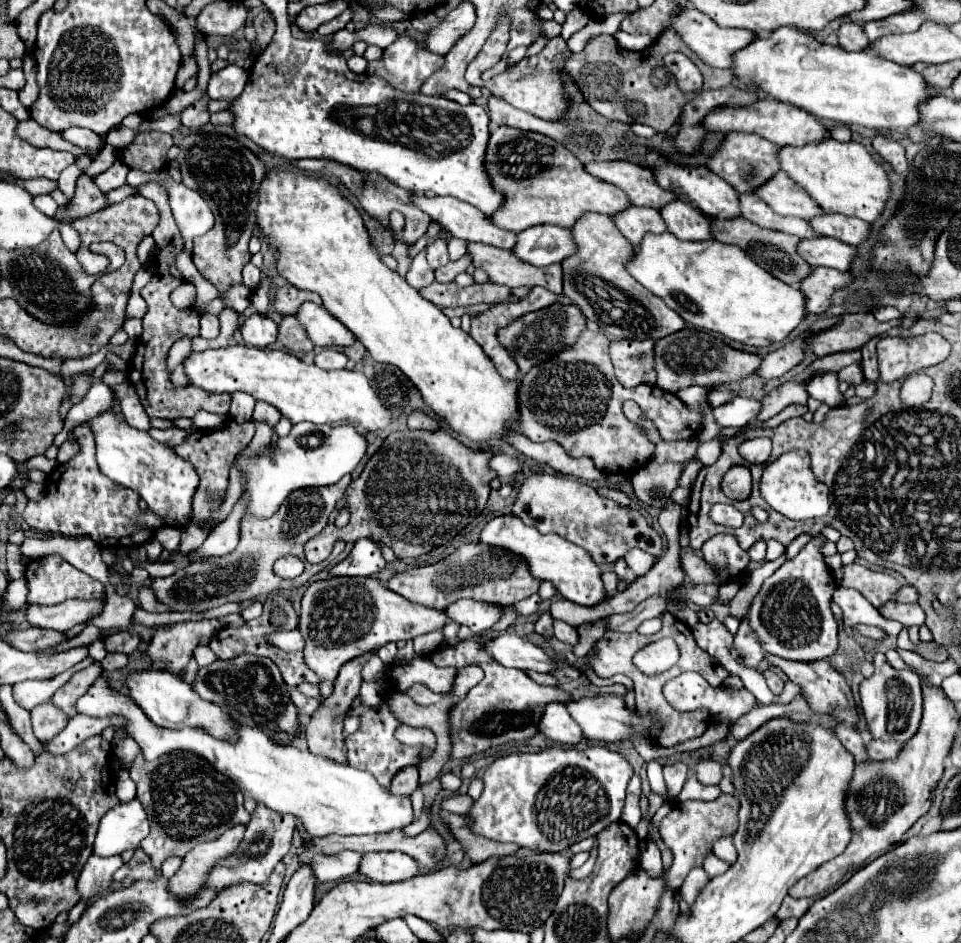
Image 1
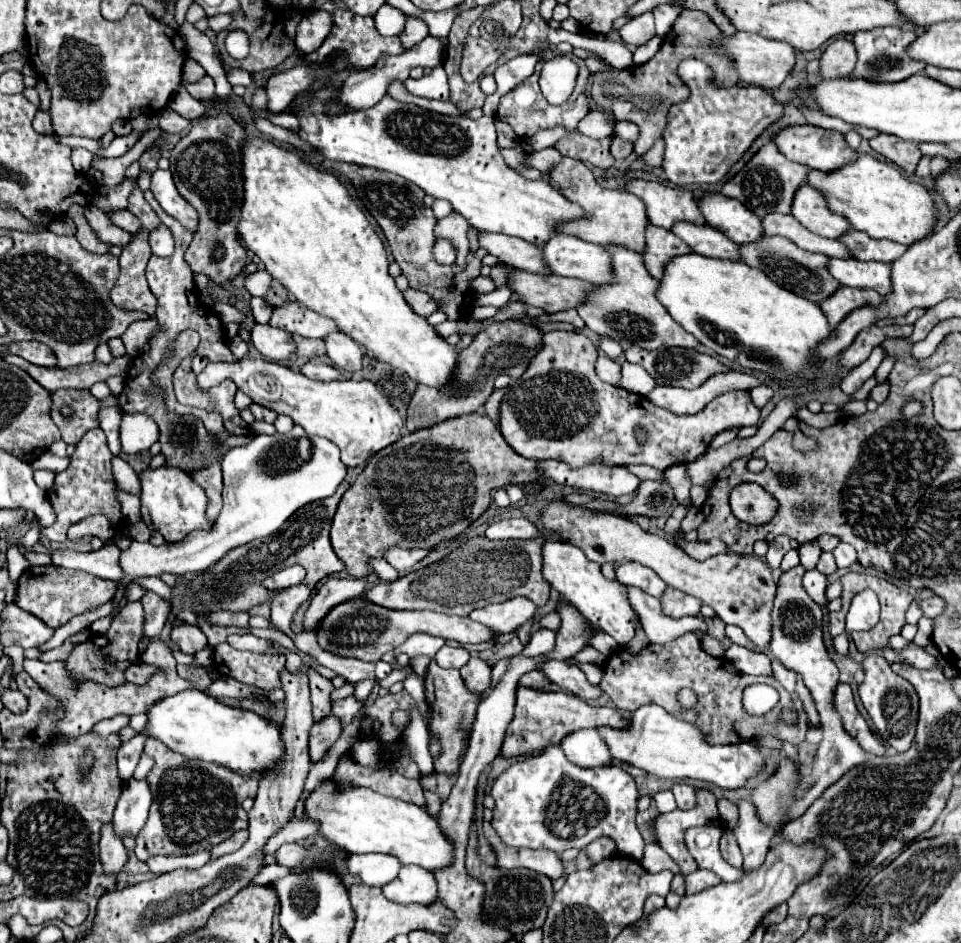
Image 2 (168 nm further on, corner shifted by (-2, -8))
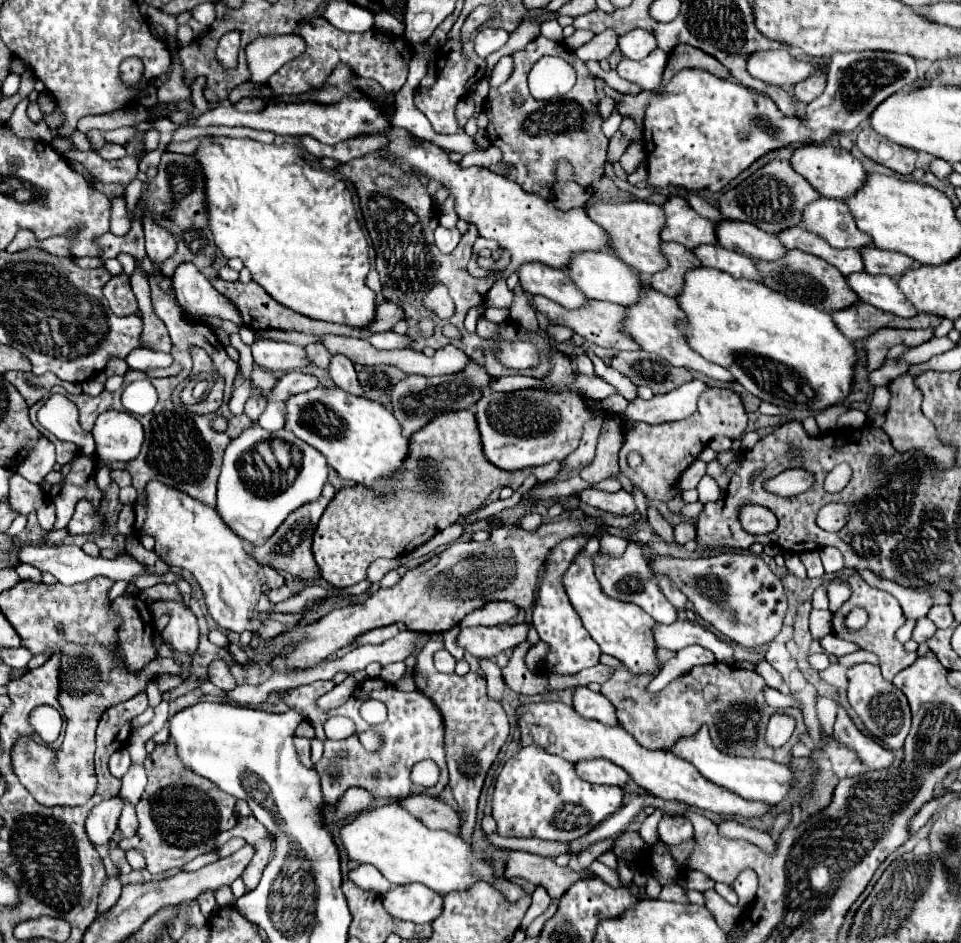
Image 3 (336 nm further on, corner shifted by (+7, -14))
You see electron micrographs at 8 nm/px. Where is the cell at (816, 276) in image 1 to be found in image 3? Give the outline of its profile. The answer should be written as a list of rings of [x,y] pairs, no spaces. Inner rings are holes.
[[[858,302],[856,308],[844,308],[842,312],[832,312],[834,324],[850,340],[862,340],[864,336],[876,332],[878,328],[936,328],[942,318],[934,314],[918,314],[914,318],[894,316],[892,312],[882,312],[870,304]]]

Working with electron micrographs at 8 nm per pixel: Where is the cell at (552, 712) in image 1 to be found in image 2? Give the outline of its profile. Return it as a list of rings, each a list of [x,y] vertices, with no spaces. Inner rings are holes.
[[[579,730],[579,734],[569,734],[561,742],[561,748],[567,754],[567,758],[581,768],[597,768],[613,764],[613,756],[607,744],[597,734],[597,730]]]

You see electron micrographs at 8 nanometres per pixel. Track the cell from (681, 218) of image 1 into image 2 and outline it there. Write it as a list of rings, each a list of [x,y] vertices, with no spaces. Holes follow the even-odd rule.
[[[679,224],[673,226],[673,232],[685,240],[693,252],[707,256],[707,258],[721,258],[721,260],[741,260],[739,246],[731,242],[723,232],[711,226],[691,226]]]

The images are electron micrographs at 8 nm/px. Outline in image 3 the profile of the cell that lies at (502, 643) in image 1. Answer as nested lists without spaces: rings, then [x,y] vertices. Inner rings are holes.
[[[578,686],[572,692],[572,702],[574,702],[574,710],[584,718],[592,718],[592,720],[596,718],[610,726],[618,724],[614,706],[600,692],[592,692],[586,686]]]

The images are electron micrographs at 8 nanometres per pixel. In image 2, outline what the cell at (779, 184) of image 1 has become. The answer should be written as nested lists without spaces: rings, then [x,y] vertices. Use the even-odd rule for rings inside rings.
[[[803,184],[799,194],[795,194],[795,206],[791,214],[811,232],[823,238],[841,238],[845,232],[851,230],[851,224],[841,214],[833,214],[827,210],[827,198],[813,186]]]

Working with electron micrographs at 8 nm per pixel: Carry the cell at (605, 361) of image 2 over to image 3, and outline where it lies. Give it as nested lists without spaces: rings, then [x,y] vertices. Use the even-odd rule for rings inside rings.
[[[576,348],[576,366],[578,366],[578,372],[580,374],[586,374],[586,376],[596,376],[596,372],[594,372],[594,364],[592,364],[592,360],[586,356],[586,352],[584,352],[584,348]]]

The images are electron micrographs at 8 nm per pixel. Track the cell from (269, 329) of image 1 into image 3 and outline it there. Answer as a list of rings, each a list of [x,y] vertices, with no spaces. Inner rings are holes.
[[[266,338],[254,340],[252,356],[258,366],[268,368],[268,370],[282,370],[282,372],[288,372],[294,368],[304,368],[310,364],[302,346],[266,340]]]

